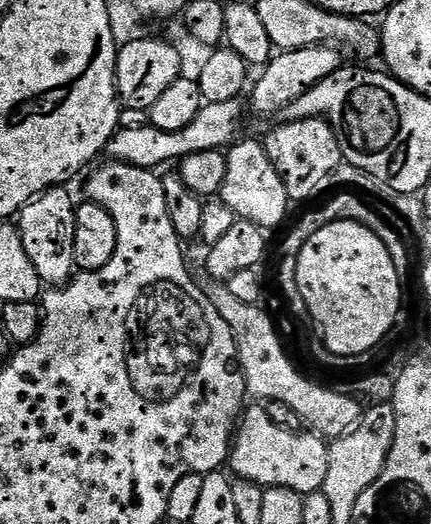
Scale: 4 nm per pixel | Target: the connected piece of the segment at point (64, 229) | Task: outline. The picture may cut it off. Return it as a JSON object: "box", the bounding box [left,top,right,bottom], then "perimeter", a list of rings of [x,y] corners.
{"box":[18,186,77,289],"perimeter":[[[67,186],[50,187],[32,199],[18,216],[22,245],[38,269],[41,284],[48,289],[60,289],[73,278],[77,270],[74,257],[74,229],[77,204],[68,196]]]}

